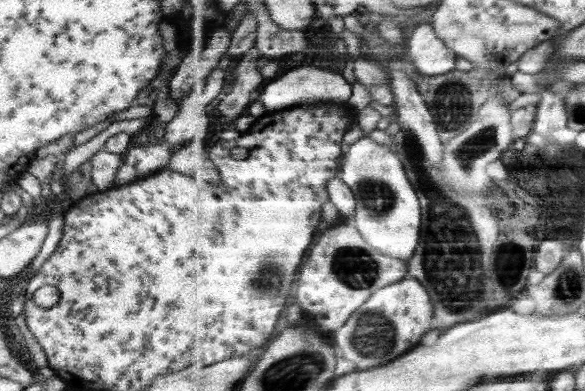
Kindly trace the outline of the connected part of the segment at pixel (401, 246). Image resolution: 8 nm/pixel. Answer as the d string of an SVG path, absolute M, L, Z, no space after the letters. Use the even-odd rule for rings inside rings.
M370 137L361 138L350 146L348 153L345 154L339 177L344 179L357 195L358 208L351 222L357 225L365 239L375 249L394 258L407 260L414 258L422 240L422 204L416 188L408 180L406 166L402 163L398 152L394 152L384 144L378 144Z

